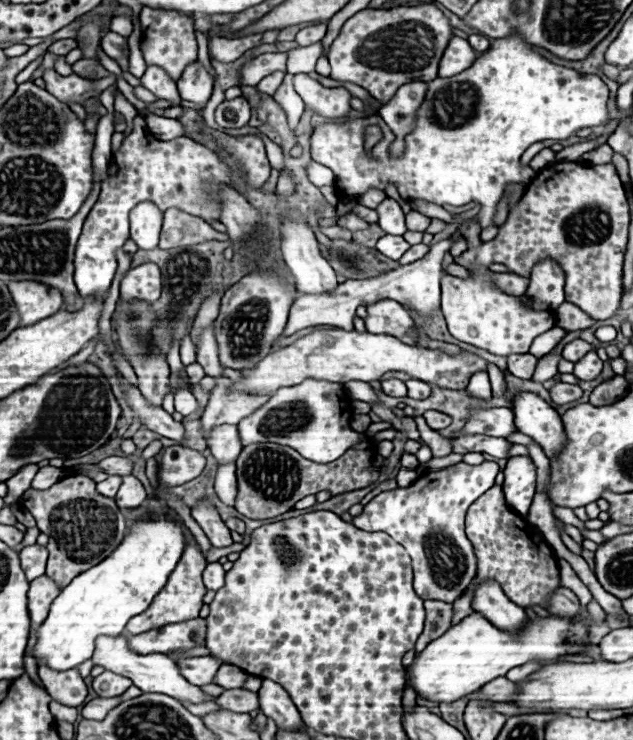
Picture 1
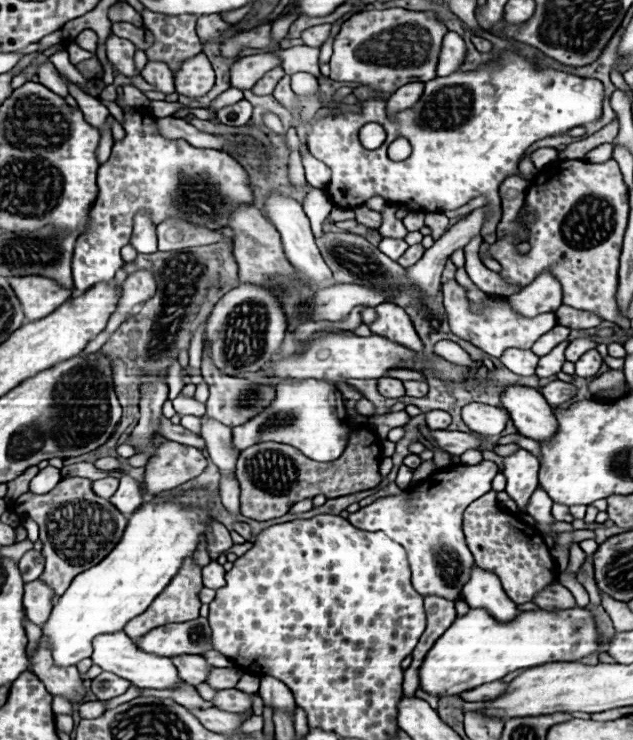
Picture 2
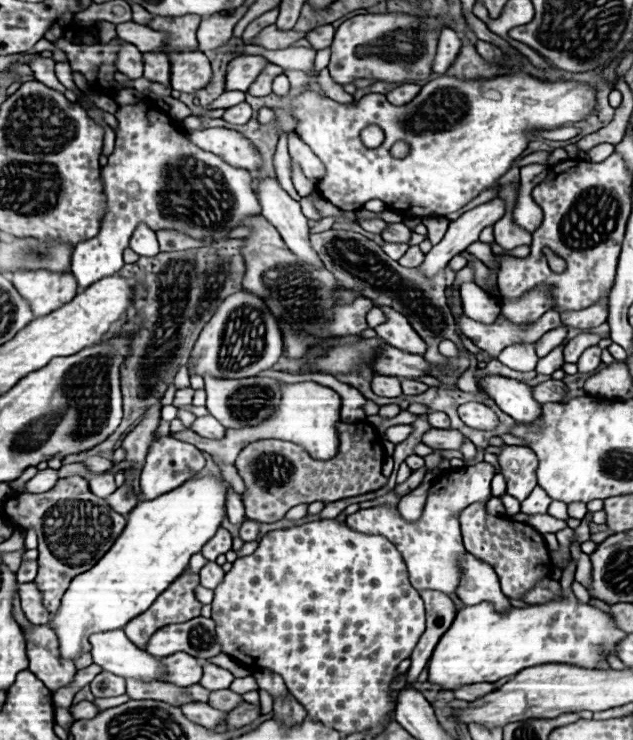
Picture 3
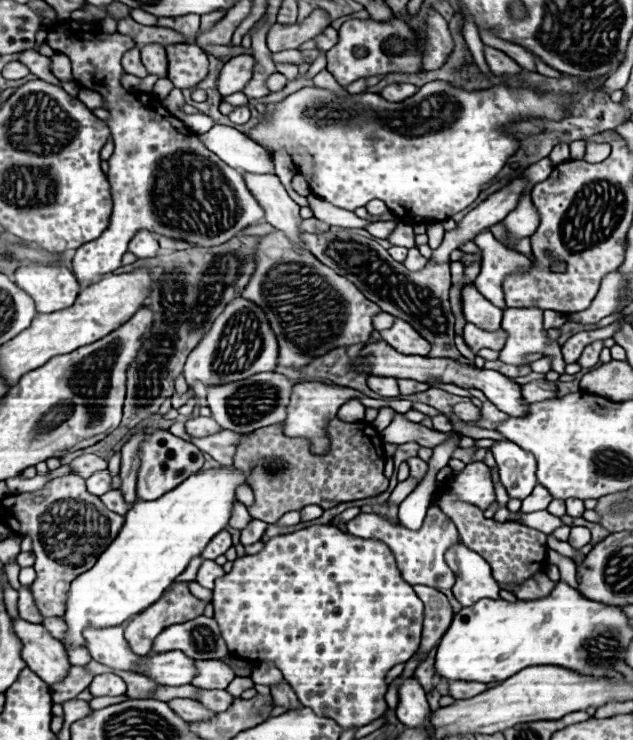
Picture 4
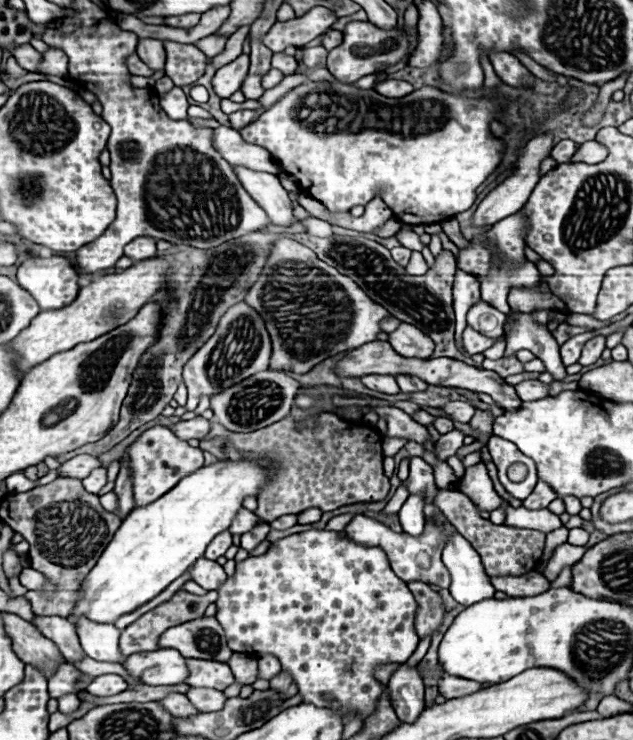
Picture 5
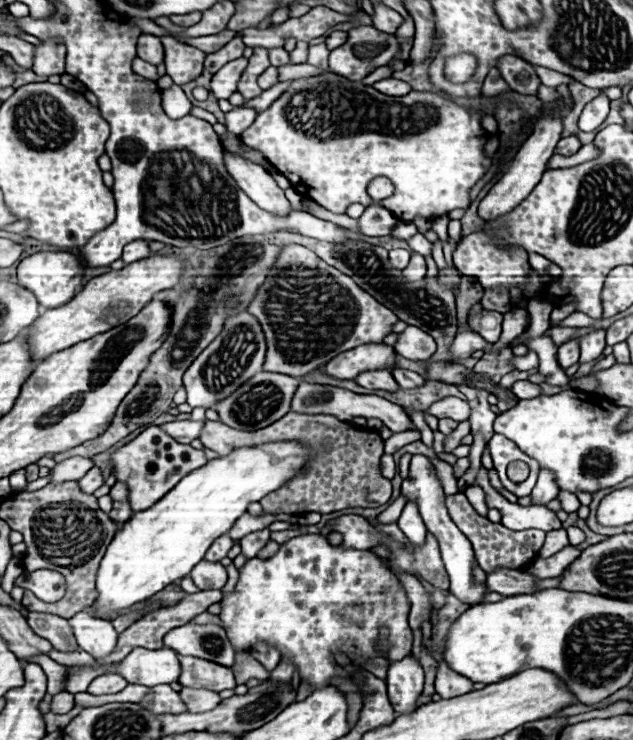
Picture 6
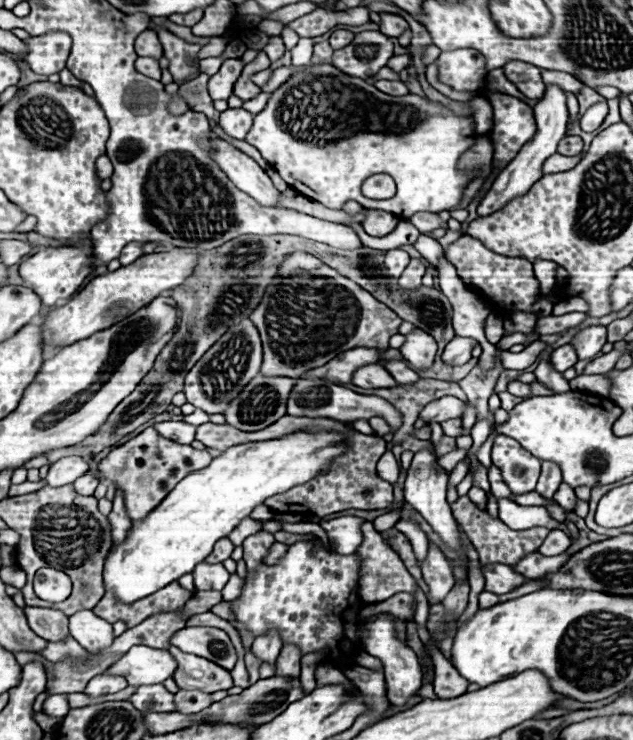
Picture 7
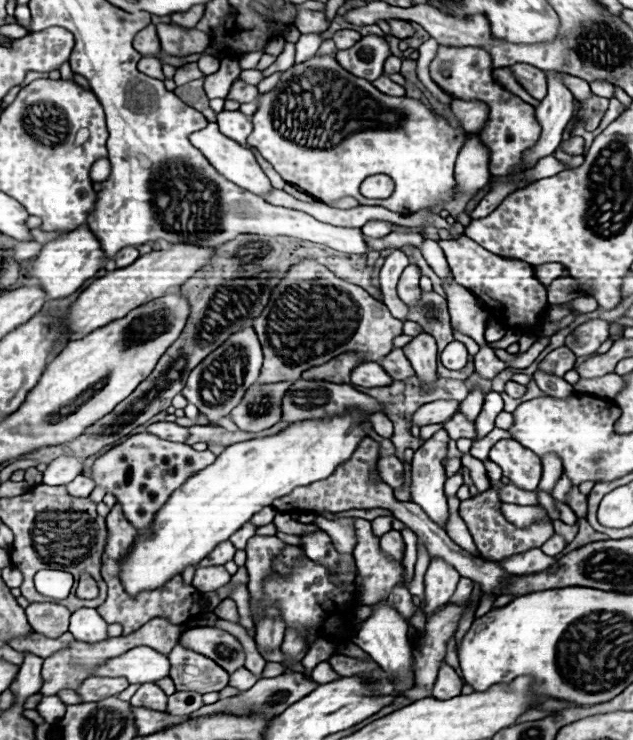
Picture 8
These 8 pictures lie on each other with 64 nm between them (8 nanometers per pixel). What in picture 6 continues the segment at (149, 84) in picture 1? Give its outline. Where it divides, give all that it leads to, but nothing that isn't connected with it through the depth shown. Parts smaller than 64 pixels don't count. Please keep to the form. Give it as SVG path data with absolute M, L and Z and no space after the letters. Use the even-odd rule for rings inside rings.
M142 34L138 38L138 56L146 62L152 62L154 66L164 62L164 48L158 36L152 34Z

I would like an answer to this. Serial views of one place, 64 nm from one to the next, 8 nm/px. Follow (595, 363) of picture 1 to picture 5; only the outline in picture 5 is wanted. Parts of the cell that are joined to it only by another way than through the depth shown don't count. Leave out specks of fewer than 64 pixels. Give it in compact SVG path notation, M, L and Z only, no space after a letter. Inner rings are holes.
M596 336L596 338L592 338L592 340L588 340L586 342L586 346L584 346L584 350L582 350L582 356L580 356L580 364L582 366L590 366L590 364L594 364L598 358L600 358L600 354L602 354L602 350L606 348L604 346L604 336Z

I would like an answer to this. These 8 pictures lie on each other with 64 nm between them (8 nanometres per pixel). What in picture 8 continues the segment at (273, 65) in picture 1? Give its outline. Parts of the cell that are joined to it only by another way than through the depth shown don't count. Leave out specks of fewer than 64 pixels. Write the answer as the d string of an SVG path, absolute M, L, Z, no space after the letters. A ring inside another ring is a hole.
M222 58L222 64L220 64L220 70L206 76L206 82L204 82L204 90L208 94L208 98L226 98L228 96L228 90L232 88L232 84L238 80L240 76L240 66L238 66L238 60L236 58Z

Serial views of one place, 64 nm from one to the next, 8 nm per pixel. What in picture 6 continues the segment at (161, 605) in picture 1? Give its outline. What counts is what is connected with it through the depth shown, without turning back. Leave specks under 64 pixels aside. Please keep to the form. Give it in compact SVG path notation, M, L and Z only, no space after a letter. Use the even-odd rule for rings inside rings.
M198 592L198 594L186 594L180 602L176 602L176 606L158 608L158 610L154 610L154 612L144 614L140 620L136 620L130 628L126 628L126 630L120 634L120 638L118 638L118 646L116 646L116 650L110 654L108 662L120 662L120 660L122 660L120 654L126 656L126 654L132 652L136 646L144 646L144 648L150 648L150 650L154 650L154 648L162 648L162 646L164 646L164 644L162 644L162 638L164 638L164 634L168 634L168 630L172 630L172 628L176 628L176 626L184 626L184 624L188 624L188 622L190 622L192 618L196 618L198 614L206 612L210 604L216 604L216 602L220 602L220 600L222 600L222 592Z

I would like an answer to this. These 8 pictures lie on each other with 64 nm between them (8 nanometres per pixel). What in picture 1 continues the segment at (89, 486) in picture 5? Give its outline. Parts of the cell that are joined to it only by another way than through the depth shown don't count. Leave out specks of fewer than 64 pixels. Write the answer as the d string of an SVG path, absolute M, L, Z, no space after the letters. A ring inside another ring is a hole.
M108 476L106 480L98 482L96 488L98 488L98 492L100 492L102 496L114 498L116 492L118 492L118 488L120 488L120 484L122 484L122 478L120 478L120 476Z

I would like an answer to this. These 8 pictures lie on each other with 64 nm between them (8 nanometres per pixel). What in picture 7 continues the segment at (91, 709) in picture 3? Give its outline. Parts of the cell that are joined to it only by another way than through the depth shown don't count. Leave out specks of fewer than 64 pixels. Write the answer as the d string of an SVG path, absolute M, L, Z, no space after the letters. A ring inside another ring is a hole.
M66 694L48 696L48 700L44 702L44 712L48 716L66 716L68 710L70 710L70 706L68 706L68 696Z

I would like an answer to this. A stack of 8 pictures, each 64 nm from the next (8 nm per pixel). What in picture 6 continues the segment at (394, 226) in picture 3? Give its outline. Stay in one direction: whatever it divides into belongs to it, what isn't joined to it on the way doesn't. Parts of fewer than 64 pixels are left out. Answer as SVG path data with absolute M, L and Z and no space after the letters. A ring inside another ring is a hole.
M414 234L410 240L406 240L408 242L408 246L414 250L414 252L418 252L418 254L422 254L422 256L428 256L428 254L432 254L432 242L428 242L422 234Z

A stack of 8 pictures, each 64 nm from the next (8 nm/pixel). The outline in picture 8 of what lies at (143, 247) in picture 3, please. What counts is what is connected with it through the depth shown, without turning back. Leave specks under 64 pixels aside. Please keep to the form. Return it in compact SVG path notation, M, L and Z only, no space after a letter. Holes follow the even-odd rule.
M128 246L128 248L120 250L120 252L114 256L114 260L116 260L116 266L118 266L118 268L126 268L126 266L130 266L138 256L140 256L140 252L138 252L134 246Z

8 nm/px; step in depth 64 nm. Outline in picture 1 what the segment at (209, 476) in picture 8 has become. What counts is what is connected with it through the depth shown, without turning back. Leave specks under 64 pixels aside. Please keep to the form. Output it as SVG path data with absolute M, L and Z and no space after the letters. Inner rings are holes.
M166 516L150 520L150 522L134 522L134 526L130 526L126 538L122 540L122 544L100 564L92 566L90 570L78 574L60 594L58 598L52 600L50 606L50 614L48 618L40 624L36 636L36 646L32 648L32 656L36 660L44 660L46 666L50 670L56 672L64 672L70 668L80 666L84 660L92 658L94 648L96 648L96 638L102 636L120 636L124 632L126 622L132 616L142 614L148 604L152 602L152 598L164 588L170 572L174 570L174 566L178 564L180 556L184 552L184 534L182 534L182 526L178 522L168 520Z

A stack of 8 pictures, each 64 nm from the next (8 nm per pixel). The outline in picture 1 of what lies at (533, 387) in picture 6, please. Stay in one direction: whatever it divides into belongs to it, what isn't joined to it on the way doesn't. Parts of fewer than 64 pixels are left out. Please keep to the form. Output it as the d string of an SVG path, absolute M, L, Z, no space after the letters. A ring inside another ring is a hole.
M558 382L556 386L550 388L550 396L556 404L568 404L568 402L574 402L574 400L582 398L582 388L576 386L576 384Z

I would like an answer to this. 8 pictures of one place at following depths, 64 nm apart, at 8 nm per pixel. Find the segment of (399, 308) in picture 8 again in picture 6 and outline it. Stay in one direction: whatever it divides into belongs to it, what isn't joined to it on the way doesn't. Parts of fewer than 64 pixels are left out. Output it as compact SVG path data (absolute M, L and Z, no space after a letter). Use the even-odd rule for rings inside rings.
M394 248L394 250L390 250L390 260L392 260L394 268L398 268L398 270L406 268L406 264L408 264L408 260L410 260L410 250Z

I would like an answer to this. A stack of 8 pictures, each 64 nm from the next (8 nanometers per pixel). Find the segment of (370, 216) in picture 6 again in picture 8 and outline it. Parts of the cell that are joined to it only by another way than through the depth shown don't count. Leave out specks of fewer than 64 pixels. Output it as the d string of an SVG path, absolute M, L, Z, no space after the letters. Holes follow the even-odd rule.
M370 220L362 226L362 232L370 238L384 238L386 234L390 234L390 230L392 230L392 224L386 220Z

